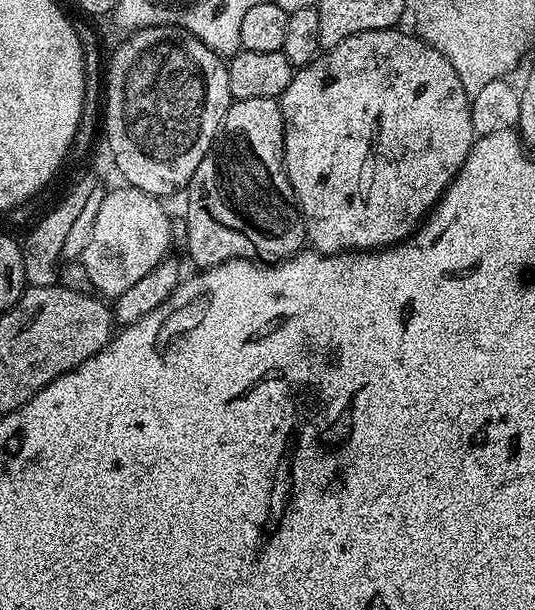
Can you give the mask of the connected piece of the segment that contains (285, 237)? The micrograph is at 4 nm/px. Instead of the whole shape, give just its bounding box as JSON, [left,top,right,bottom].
[185,98,307,269]

